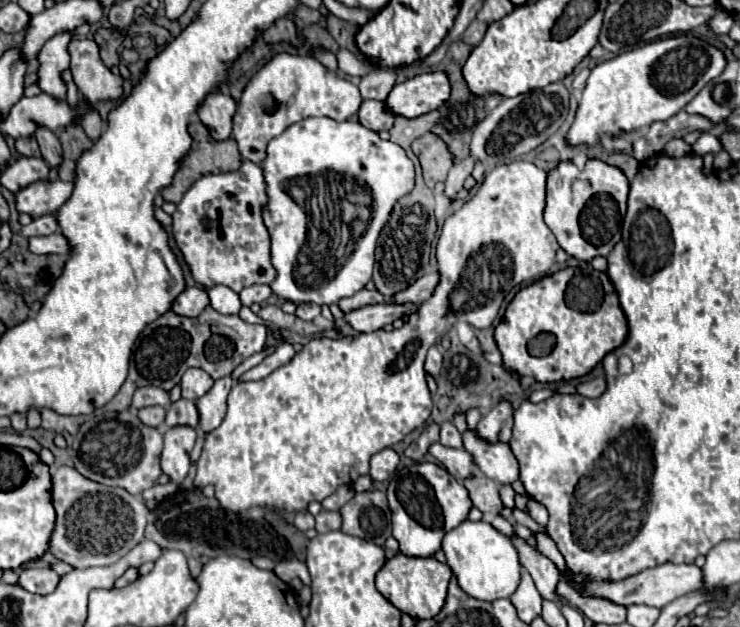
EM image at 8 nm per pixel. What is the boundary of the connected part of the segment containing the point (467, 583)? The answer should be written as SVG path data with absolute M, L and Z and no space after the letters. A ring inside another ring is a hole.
M461 522L455 530L445 534L443 552L447 556L447 564L459 580L459 586L477 600L493 602L499 598L509 598L519 586L521 564L517 548L511 538L501 534L489 522Z

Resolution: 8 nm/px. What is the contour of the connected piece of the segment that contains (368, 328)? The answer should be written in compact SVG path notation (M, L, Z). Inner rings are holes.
M375 304L375 306L365 306L359 310L351 310L349 314L343 316L343 320L357 332L375 332L387 324L393 324L393 320L401 318L403 312L409 314L417 306L397 306L397 304Z

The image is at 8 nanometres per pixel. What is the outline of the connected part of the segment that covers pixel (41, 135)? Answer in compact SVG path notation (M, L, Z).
M37 126L35 138L37 138L37 142L39 142L43 160L45 160L49 166L59 166L59 164L61 164L61 152L63 152L63 150L61 150L61 142L59 142L57 134L53 134L47 126Z

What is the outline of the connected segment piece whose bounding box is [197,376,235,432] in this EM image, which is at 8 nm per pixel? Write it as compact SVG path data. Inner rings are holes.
M231 376L219 378L219 380L215 380L213 388L197 400L197 408L199 408L199 416L201 416L199 428L203 432L211 432L221 424L225 410L227 410L227 396L229 396L229 390L233 388L233 382L235 380Z

